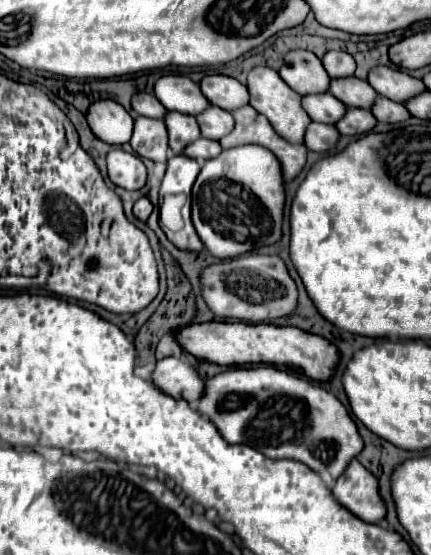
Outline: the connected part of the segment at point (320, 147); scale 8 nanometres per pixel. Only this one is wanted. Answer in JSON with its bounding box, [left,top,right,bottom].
[305,123,339,151]

